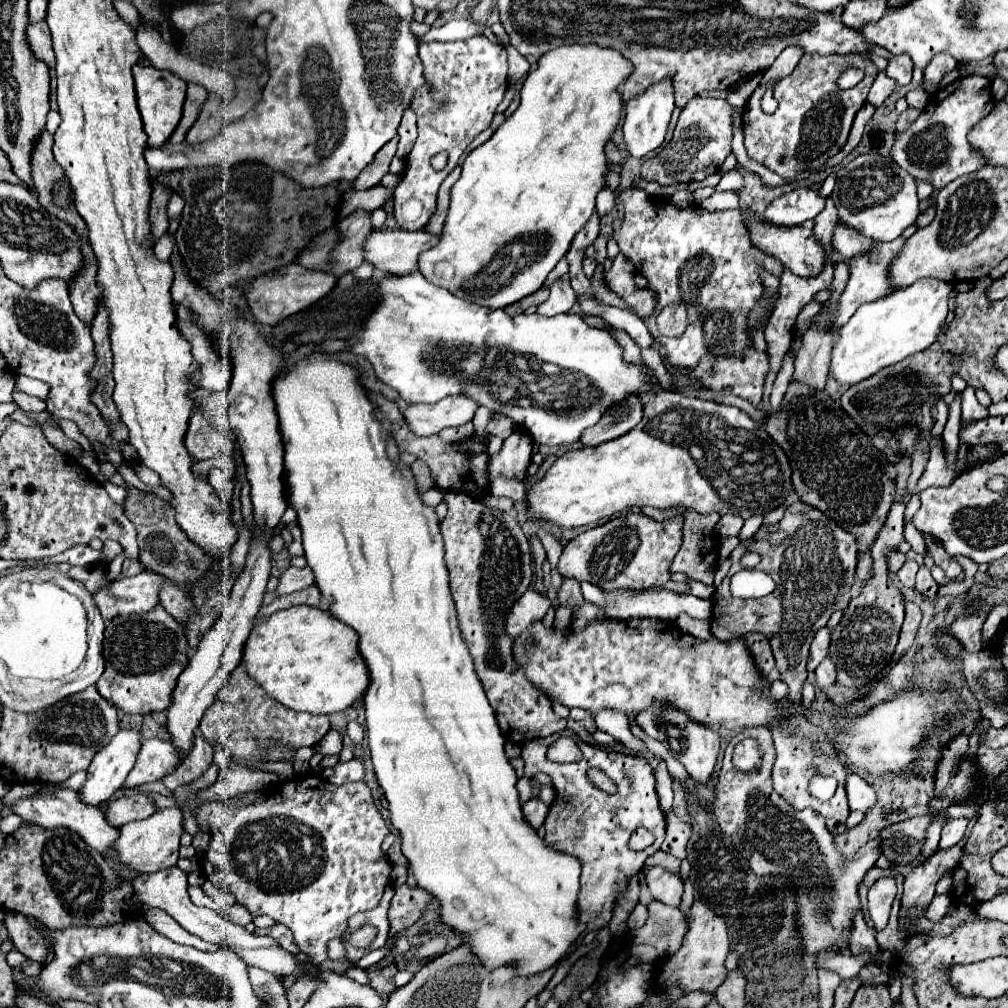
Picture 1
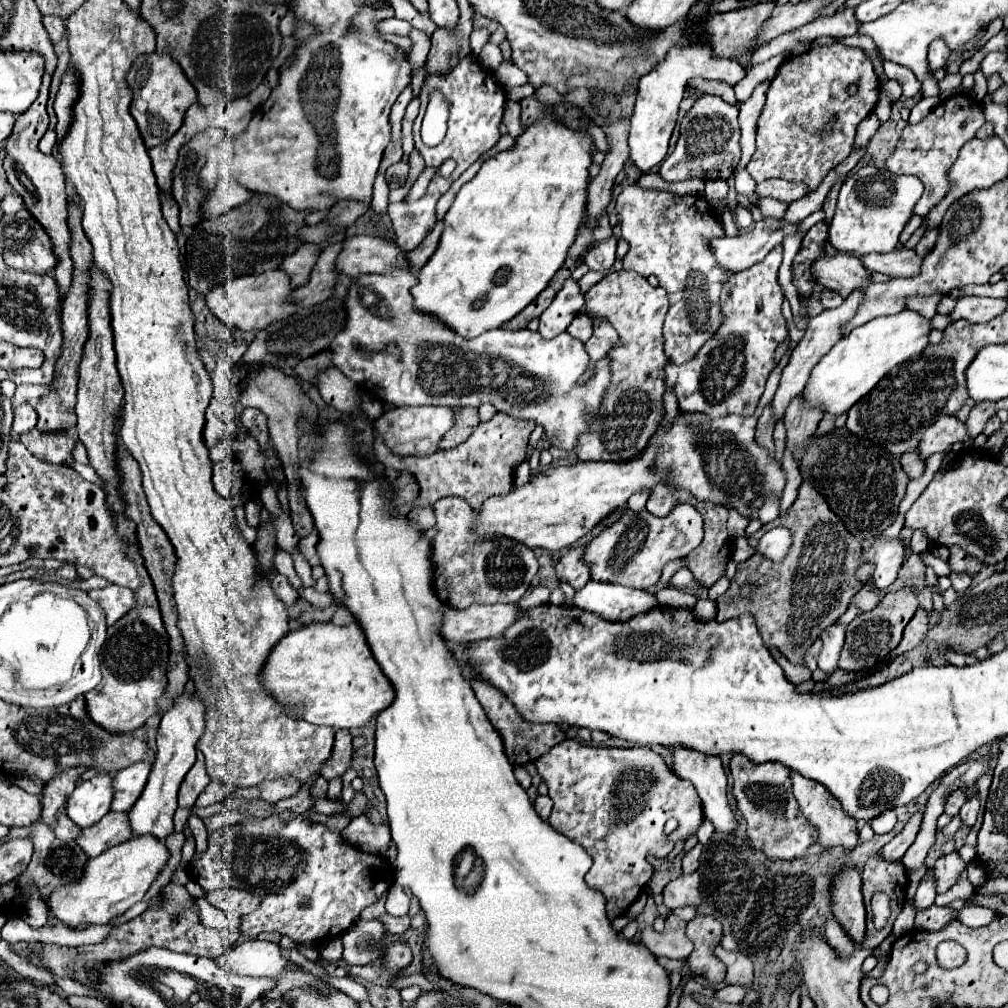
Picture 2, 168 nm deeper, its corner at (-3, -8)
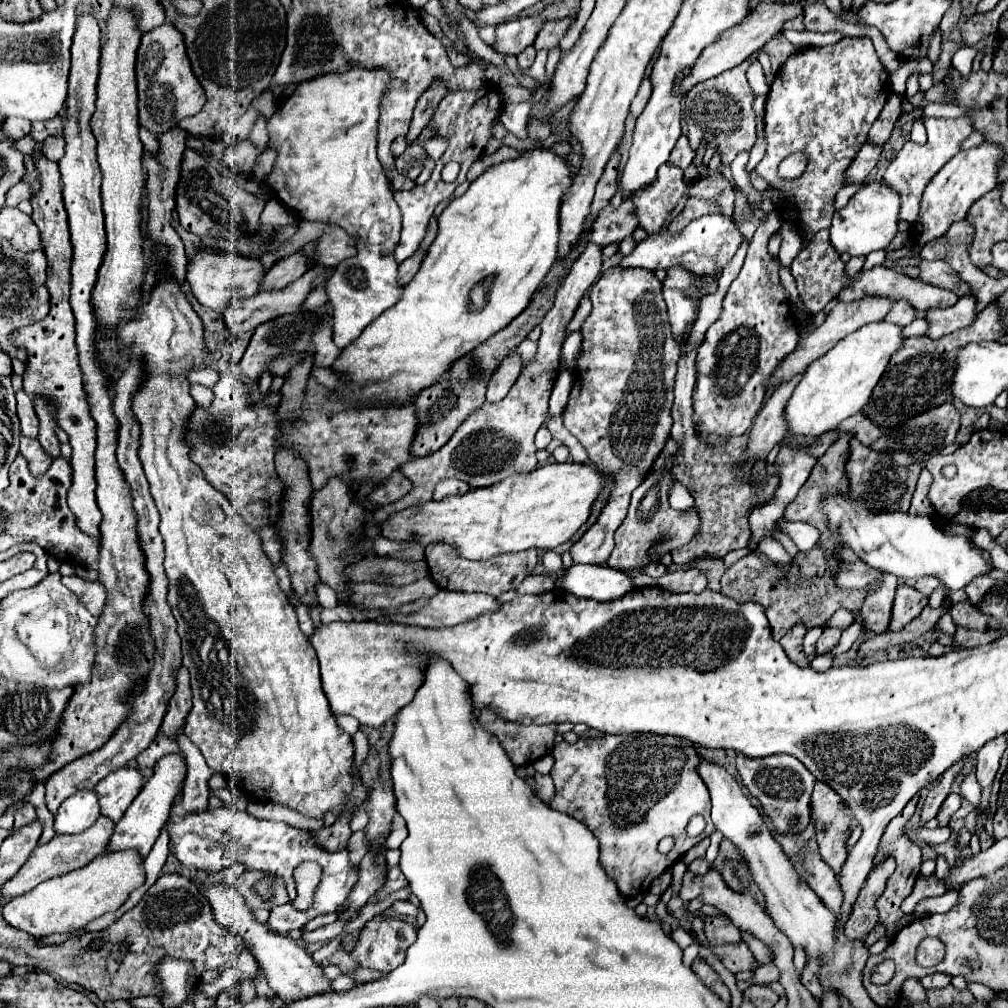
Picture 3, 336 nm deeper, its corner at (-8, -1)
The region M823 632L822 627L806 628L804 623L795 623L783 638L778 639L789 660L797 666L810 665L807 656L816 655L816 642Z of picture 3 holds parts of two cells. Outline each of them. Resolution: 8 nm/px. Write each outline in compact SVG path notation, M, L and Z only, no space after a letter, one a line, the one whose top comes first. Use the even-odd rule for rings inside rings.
M795 623L783 638L777 640L781 643L789 660L801 667L810 665L807 655L803 653L803 637L805 637L807 630L804 623Z
M822 627L808 628L807 632L805 633L805 637L803 637L803 653L805 653L805 655L816 655L816 642L817 639L820 638L822 632Z

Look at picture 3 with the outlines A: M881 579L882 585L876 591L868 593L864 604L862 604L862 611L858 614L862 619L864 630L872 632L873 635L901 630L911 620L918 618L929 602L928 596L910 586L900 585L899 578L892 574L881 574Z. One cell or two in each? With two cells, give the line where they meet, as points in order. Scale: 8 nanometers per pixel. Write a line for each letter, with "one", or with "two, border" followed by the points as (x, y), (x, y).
A: two, border (899, 584), (895, 590), (887, 631)

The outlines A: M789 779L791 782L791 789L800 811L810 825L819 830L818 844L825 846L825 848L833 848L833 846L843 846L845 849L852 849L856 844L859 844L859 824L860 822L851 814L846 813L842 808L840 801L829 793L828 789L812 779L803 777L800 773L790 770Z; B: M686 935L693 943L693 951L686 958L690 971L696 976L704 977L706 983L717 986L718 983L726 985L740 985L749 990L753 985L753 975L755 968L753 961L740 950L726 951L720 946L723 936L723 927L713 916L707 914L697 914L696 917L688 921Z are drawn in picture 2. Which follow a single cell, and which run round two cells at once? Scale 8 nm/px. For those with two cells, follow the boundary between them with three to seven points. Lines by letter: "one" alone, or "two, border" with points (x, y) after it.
A: one
B: two, border (719, 946), (714, 950), (714, 954), (726, 968), (724, 980)

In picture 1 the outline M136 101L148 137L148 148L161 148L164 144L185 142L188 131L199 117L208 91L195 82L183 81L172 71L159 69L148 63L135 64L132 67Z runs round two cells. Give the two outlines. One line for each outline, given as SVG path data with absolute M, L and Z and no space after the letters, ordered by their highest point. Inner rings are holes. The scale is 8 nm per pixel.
M148 63L135 64L132 67L136 101L148 137L148 148L157 149L166 144L175 131L182 116L188 82L177 77L172 71L159 69Z
M188 82L181 119L171 137L167 139L166 144L181 144L181 142L185 142L186 135L199 117L207 98L208 91L203 86L195 82Z

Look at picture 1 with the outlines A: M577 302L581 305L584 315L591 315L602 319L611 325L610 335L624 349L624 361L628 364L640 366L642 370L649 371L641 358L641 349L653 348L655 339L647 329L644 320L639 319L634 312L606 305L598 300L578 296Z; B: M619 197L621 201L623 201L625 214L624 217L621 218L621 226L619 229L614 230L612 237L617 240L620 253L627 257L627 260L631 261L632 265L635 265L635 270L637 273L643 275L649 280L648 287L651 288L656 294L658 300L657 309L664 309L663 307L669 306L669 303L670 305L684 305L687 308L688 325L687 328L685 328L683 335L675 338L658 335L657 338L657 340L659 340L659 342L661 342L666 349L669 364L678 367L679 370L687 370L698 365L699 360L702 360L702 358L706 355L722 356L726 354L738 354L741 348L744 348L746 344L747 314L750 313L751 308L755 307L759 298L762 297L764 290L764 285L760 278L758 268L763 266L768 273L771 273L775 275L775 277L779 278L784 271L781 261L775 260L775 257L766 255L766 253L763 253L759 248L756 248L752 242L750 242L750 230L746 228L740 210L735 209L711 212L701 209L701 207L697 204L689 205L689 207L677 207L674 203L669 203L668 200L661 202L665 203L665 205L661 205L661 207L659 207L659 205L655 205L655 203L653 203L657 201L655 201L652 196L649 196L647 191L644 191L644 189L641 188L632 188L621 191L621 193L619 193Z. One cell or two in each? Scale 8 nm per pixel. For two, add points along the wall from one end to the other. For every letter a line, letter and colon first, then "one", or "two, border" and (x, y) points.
A: two, border (613, 328), (622, 328), (641, 348)
B: one

